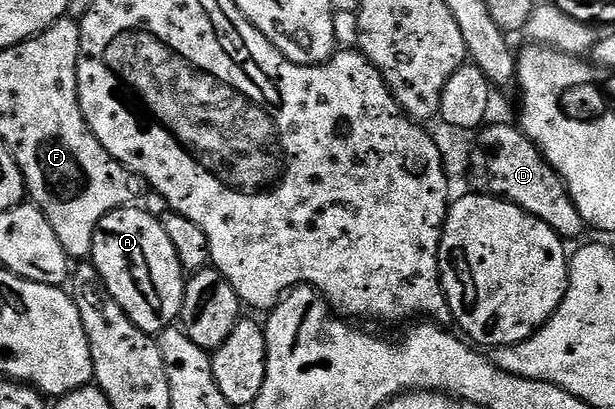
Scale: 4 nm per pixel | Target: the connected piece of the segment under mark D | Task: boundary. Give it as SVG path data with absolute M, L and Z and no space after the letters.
M492 123L482 126L473 140L473 151L470 153L472 178L477 183L481 182L488 194L507 199L523 208L528 215L542 219L562 240L570 241L581 230L586 230L587 225L579 217L579 209L575 209L569 186L542 157L520 126L508 127L505 123Z

